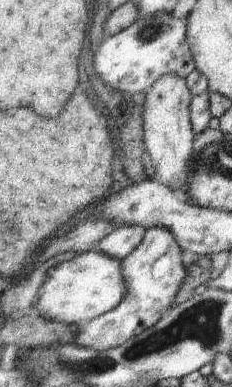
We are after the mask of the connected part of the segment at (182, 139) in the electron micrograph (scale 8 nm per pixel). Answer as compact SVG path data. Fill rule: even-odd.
M160 76L145 92L142 111L142 142L149 153L155 179L182 197L190 180L189 158L193 152L194 131L190 125L189 104L193 98L183 77Z

